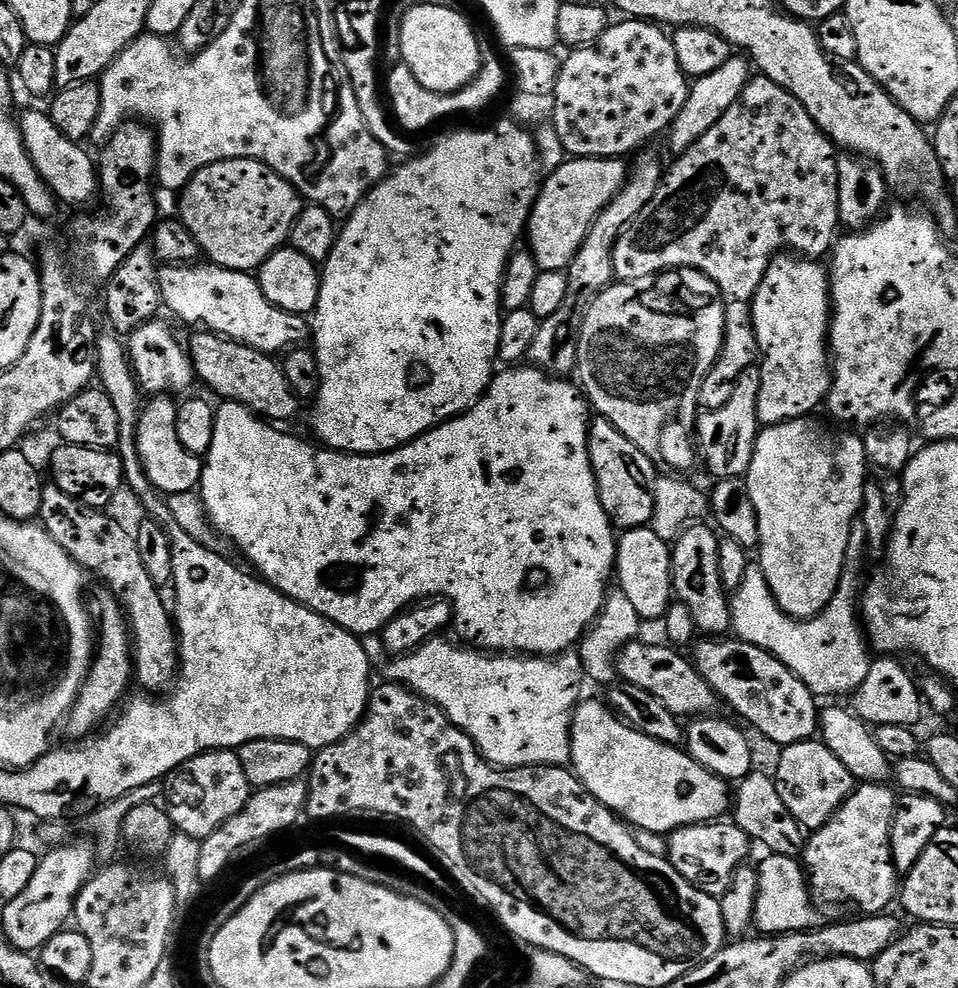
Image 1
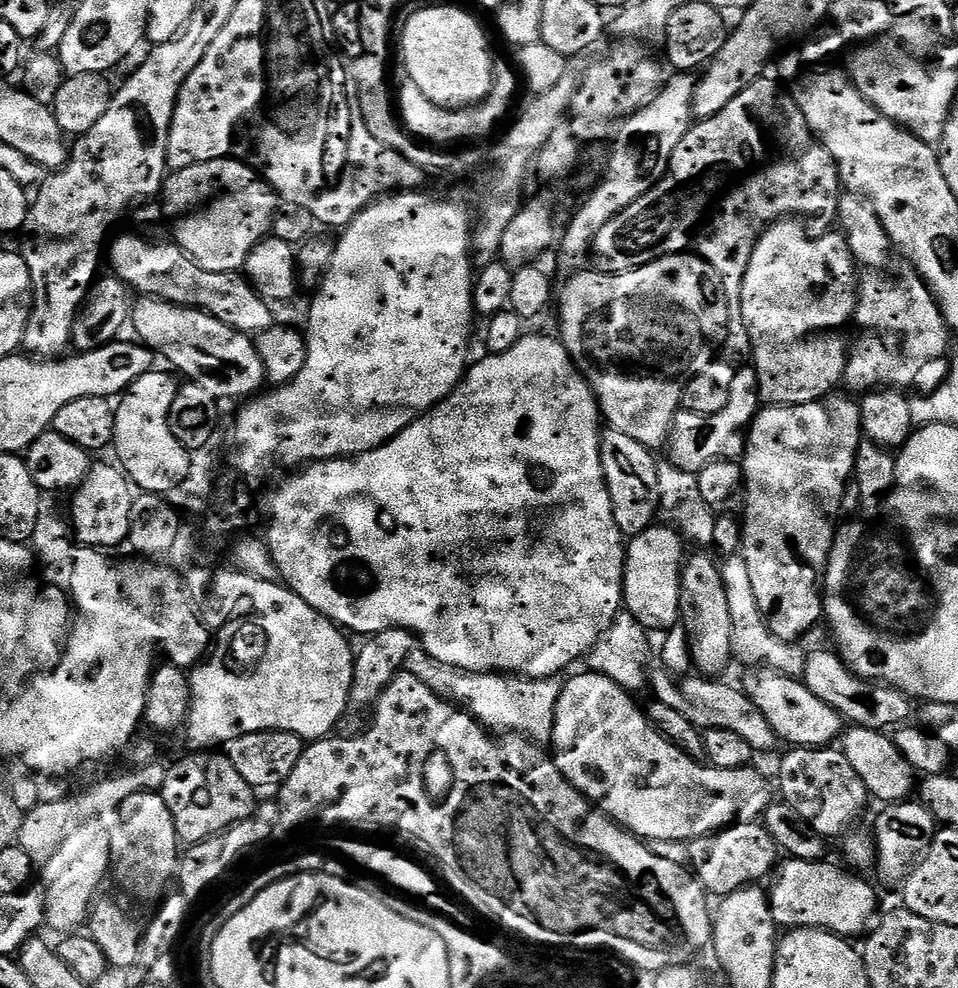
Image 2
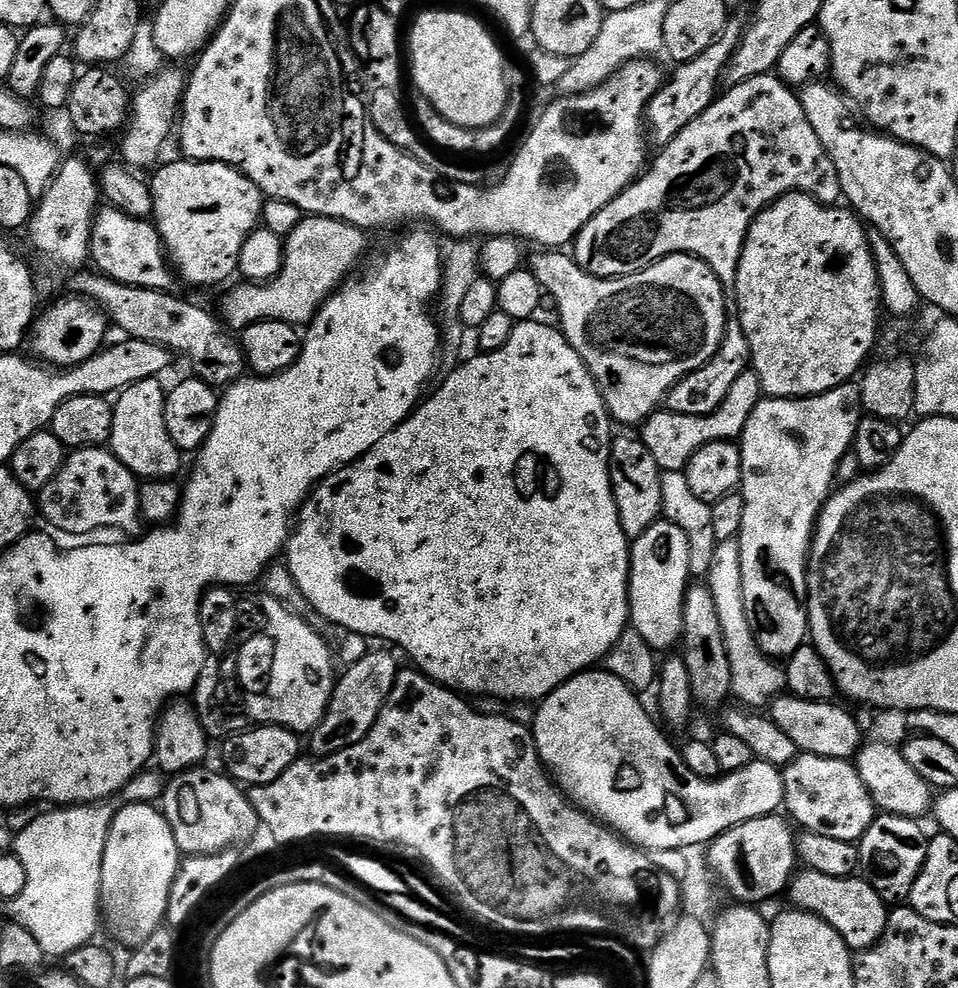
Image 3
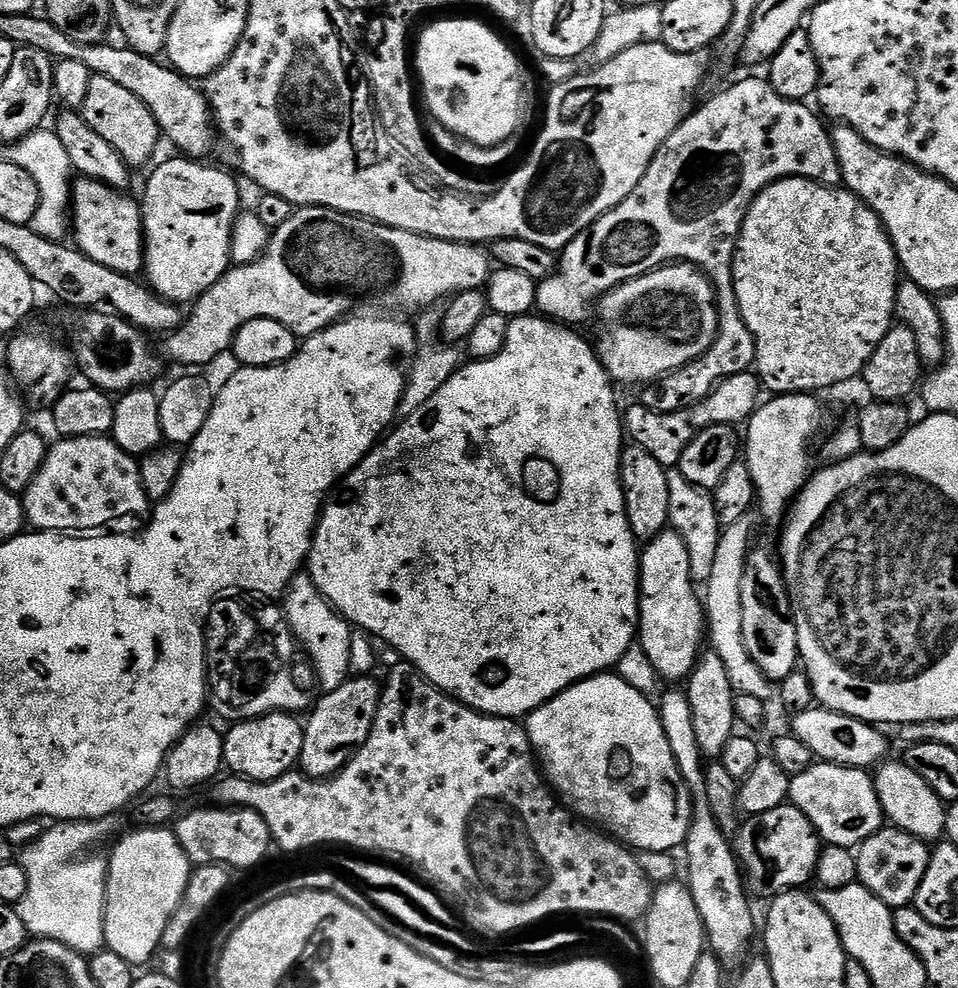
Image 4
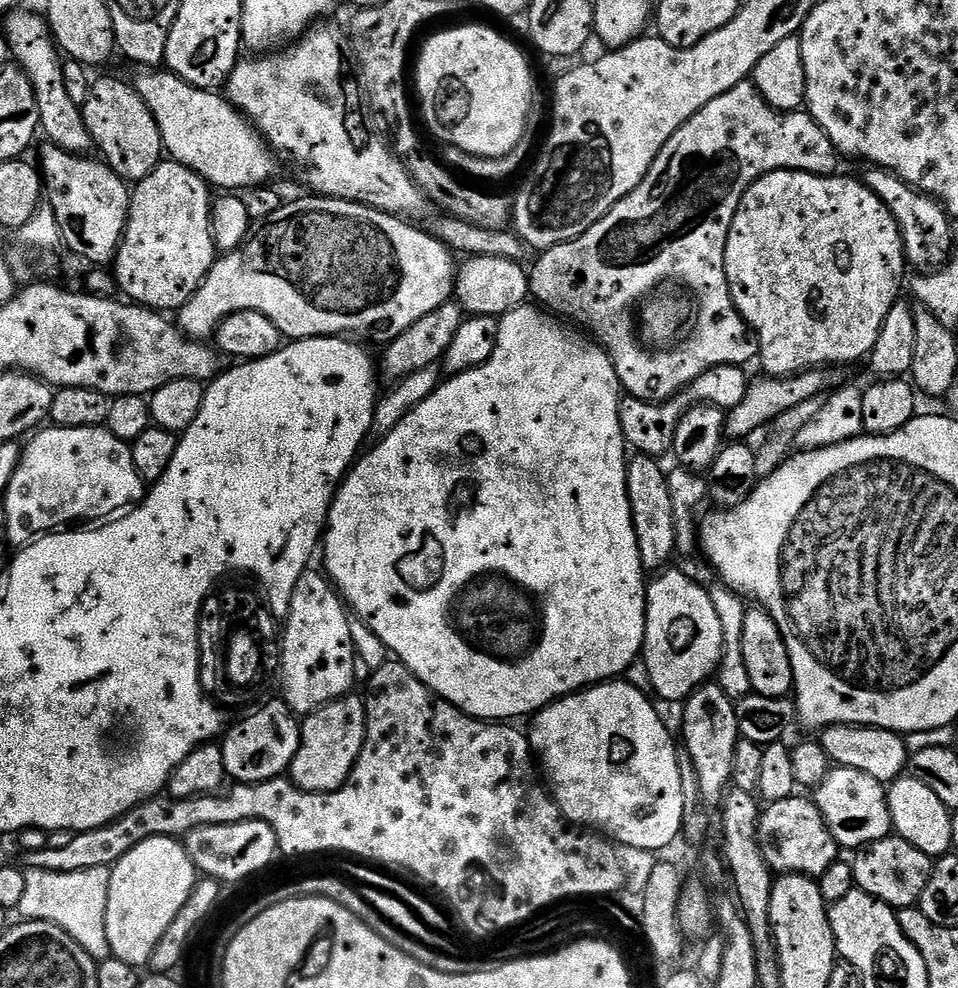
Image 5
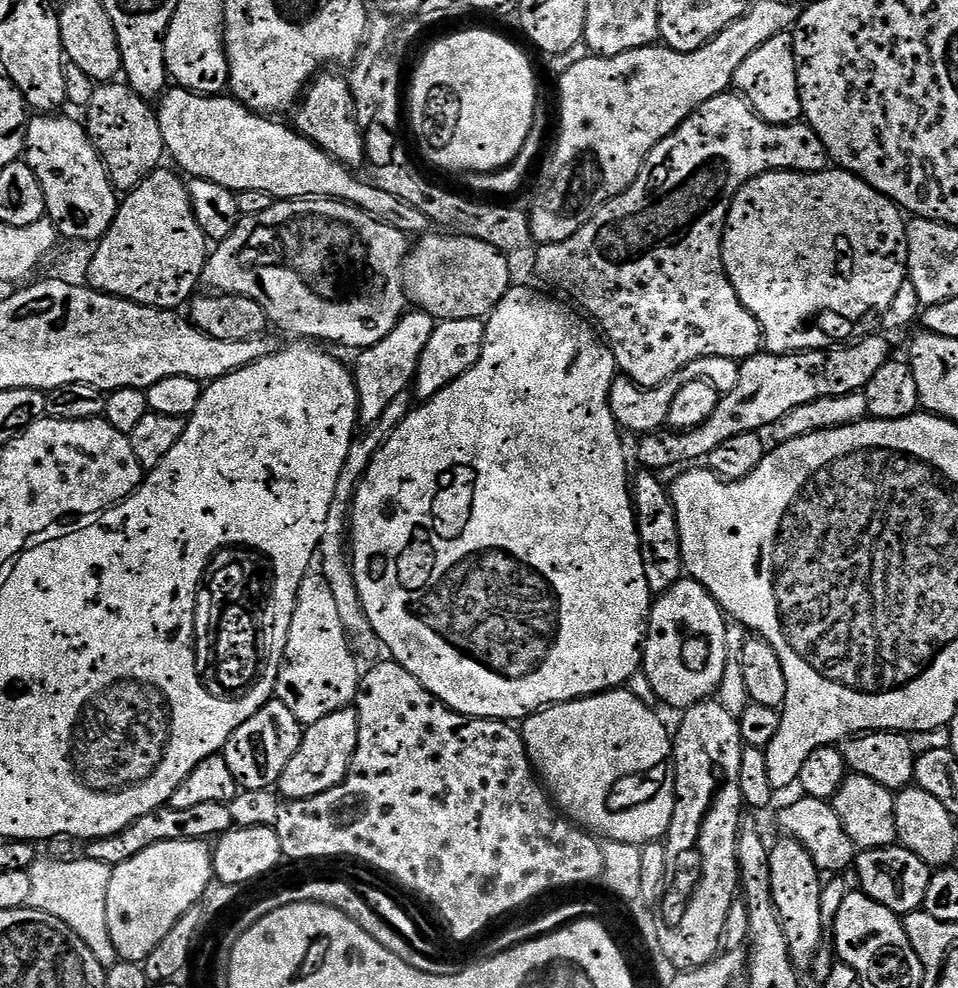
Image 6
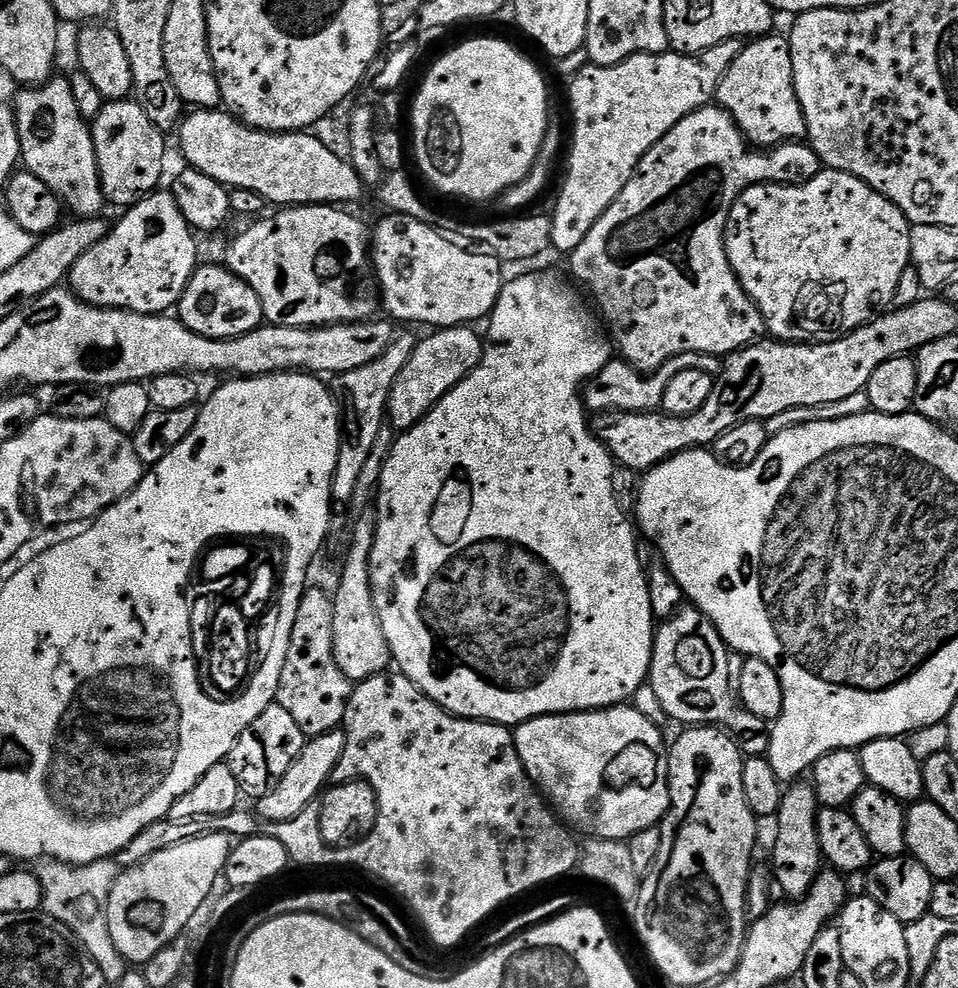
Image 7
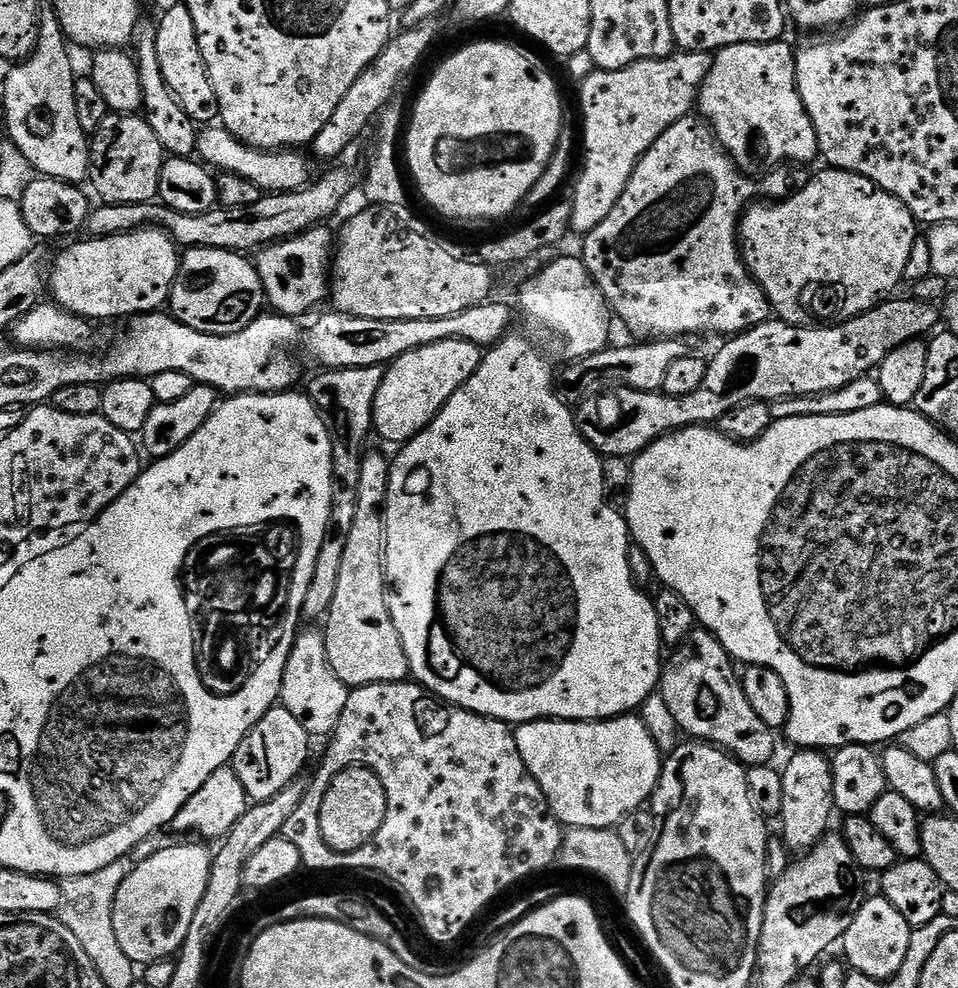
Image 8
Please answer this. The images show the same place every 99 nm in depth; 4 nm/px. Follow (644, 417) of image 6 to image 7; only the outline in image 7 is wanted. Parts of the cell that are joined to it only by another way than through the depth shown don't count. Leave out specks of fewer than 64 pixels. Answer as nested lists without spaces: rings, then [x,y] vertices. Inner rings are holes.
[[[683,352],[670,358],[670,362],[662,362],[662,366],[656,372],[645,374],[627,360],[613,358],[584,385],[582,389],[584,407],[592,414],[597,412],[655,412],[660,408],[662,394],[666,394],[666,386],[679,372],[682,370],[706,370],[711,376],[717,377],[721,367],[721,357],[701,352]]]

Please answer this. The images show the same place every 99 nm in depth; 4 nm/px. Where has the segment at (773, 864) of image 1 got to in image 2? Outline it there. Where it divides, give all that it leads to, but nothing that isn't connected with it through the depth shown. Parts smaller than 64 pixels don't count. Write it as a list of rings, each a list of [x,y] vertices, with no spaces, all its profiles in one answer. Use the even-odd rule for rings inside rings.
[[[788,858],[775,869],[774,879],[771,881],[772,888],[770,887],[768,892],[768,905],[774,916],[774,922],[784,930],[825,928],[835,936],[863,937],[878,916],[877,889],[875,887],[872,889],[860,877],[863,875],[853,874],[851,871],[843,872],[838,865],[828,863],[824,860]],[[868,923],[870,923],[869,928]]]

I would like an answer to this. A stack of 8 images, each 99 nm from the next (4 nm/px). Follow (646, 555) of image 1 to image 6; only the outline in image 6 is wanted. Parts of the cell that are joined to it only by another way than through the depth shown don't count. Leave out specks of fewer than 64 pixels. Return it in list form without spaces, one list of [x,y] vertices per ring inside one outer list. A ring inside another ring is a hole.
[[[682,578],[677,584],[670,586],[670,590],[655,597],[644,638],[642,671],[650,680],[657,700],[687,710],[717,695],[728,661],[729,627],[729,621],[716,599],[697,580]]]

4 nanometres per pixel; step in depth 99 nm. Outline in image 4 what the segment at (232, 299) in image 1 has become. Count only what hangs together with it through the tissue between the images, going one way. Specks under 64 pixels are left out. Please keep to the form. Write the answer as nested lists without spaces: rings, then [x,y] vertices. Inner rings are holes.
[[[80,178],[76,181],[70,188],[70,232],[72,236],[76,235],[75,247],[86,254],[86,258],[94,258],[94,262],[99,262],[101,266],[110,266],[110,270],[125,272],[133,278],[139,277],[144,270],[144,227],[139,203],[135,199],[132,201],[127,191],[111,188],[97,180]]]

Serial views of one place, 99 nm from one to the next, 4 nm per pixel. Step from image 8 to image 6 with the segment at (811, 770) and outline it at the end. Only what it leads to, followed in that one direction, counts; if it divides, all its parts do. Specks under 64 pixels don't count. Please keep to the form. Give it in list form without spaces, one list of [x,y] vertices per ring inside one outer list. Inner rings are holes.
[[[780,840],[770,848],[770,886],[774,890],[774,906],[780,915],[792,963],[797,969],[808,970],[825,943],[826,925],[822,922],[820,909],[822,873],[817,868],[814,858],[810,858],[810,854],[797,840]]]

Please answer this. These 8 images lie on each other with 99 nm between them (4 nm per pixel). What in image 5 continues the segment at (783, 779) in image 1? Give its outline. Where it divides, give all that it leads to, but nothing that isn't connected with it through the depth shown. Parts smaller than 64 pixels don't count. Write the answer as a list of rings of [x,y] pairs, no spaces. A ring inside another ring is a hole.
[[[833,767],[814,790],[814,799],[841,849],[859,850],[893,835],[886,785],[878,778],[870,778],[870,774],[862,774],[862,770]]]

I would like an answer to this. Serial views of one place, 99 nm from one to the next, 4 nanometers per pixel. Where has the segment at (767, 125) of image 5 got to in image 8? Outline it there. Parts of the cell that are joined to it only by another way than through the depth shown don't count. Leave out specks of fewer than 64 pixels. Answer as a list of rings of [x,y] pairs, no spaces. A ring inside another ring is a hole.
[[[689,114],[678,122],[674,122],[674,126],[667,128],[658,138],[658,142],[654,142],[654,146],[650,146],[650,150],[646,150],[646,154],[638,162],[622,198],[618,198],[618,206],[614,206],[614,210],[610,210],[610,214],[606,214],[606,222],[602,222],[593,232],[589,232],[583,237],[584,252],[582,251],[582,259],[585,266],[588,267],[588,273],[594,278],[594,282],[607,298],[615,319],[619,323],[621,320],[636,335],[633,336],[636,338],[689,338],[688,336],[731,338],[767,322],[773,315],[772,304],[768,301],[768,296],[762,290],[762,286],[748,273],[748,268],[744,265],[738,233],[740,231],[740,221],[746,209],[757,197],[764,202],[777,202],[797,191],[798,184],[792,181],[792,176],[787,172],[788,170],[787,167],[781,166],[773,171],[765,172],[757,179],[760,181],[755,184],[752,181],[755,179],[749,173],[741,172],[736,167],[736,163],[732,161],[731,156],[716,141],[716,133],[708,127],[703,119]]]

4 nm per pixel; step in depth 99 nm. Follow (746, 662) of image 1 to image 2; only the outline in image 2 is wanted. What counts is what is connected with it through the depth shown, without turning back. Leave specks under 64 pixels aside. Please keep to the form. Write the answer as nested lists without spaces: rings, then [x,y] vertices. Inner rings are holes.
[[[753,667],[744,676],[742,691],[744,691],[762,710],[766,716],[766,722],[776,732],[781,741],[788,746],[798,748],[823,748],[831,745],[832,740],[841,735],[842,718],[831,708],[822,702],[822,698],[814,698],[810,690],[799,679],[791,676],[782,676],[779,672],[772,672],[768,668]]]

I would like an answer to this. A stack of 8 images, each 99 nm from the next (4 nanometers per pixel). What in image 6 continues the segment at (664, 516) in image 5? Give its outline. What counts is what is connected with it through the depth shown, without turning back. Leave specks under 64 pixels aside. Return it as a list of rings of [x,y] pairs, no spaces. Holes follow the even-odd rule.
[[[640,470],[637,476],[635,473],[634,483],[630,488],[632,509],[636,512],[642,566],[646,570],[646,586],[650,586],[653,597],[670,590],[670,586],[677,584],[685,575],[676,507],[672,501],[671,491],[660,480],[663,479],[653,471]]]

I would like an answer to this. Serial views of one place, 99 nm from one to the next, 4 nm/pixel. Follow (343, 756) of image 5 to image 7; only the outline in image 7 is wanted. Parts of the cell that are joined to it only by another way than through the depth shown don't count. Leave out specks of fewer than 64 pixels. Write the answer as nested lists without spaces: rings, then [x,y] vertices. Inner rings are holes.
[[[340,730],[305,739],[302,754],[294,762],[294,766],[290,766],[290,770],[286,770],[282,782],[278,782],[278,786],[274,786],[274,790],[270,790],[270,794],[255,801],[255,815],[259,819],[261,816],[261,821],[272,824],[290,822],[290,818],[298,818],[298,814],[302,814],[302,810],[306,810],[306,806],[317,803],[318,797],[329,787],[332,780],[330,778],[337,775],[340,759],[345,750],[346,738],[343,731]]]

